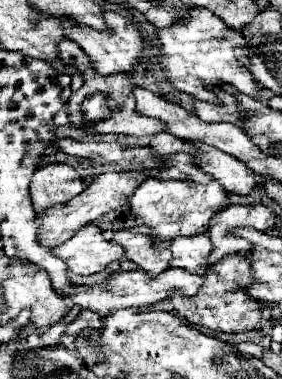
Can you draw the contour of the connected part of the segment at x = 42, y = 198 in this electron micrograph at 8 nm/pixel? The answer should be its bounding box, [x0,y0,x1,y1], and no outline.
[30,164,86,212]

